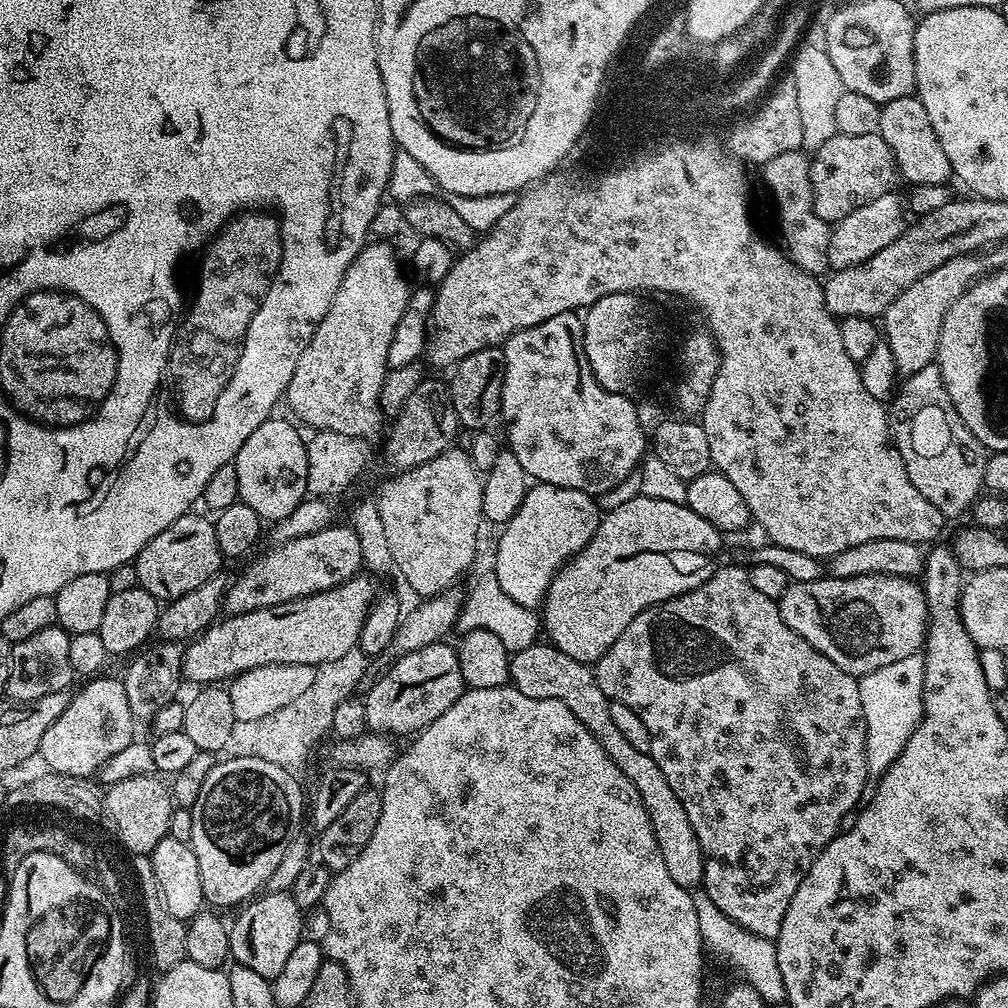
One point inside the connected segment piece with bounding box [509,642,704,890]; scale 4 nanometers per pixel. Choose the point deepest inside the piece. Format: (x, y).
(540, 670)

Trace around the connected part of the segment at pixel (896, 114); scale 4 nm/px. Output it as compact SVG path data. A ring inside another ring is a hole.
M913 94L906 98L894 98L894 102L880 105L880 136L890 146L890 154L896 163L897 173L909 181L909 185L938 186L947 185L953 179L950 158L942 150L942 142L938 142L938 134L934 134L934 126L930 126L930 118L926 114L926 106L922 106L920 97Z

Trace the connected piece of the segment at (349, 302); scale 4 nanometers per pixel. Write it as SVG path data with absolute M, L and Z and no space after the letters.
M388 242L365 243L363 255L369 260L350 262L326 318L322 318L306 350L302 350L286 393L291 415L301 425L363 438L371 438L379 430L380 395L390 371L390 338L394 338L394 326L398 326L410 295L391 246Z

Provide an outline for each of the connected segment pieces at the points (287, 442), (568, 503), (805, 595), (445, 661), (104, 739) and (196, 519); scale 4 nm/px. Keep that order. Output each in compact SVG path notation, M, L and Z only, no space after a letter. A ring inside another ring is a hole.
M276 419L262 422L262 426L242 442L242 450L238 450L234 461L238 470L239 503L250 506L264 522L286 518L309 495L305 437L300 437L301 429L291 419Z
M539 482L533 483L522 498L518 510L499 530L500 541L496 544L496 569L494 575L502 590L520 606L536 610L543 605L544 595L548 592L550 582L560 569L572 557L594 538L602 519L602 512L596 509L597 501L582 490L574 490L566 486L550 486Z
M855 576L854 578L821 578L814 582L792 582L781 594L778 607L786 626L794 630L814 650L826 654L834 666L842 666L857 678L870 674L890 662L917 655L923 649L928 630L928 607L923 587L906 576Z
M448 642L422 646L422 650L414 650L391 661L377 675L371 688L363 693L368 728L389 738L411 737L430 726L434 718L446 714L446 710L450 710L465 691L457 649Z
M100 674L89 679L85 683L88 685L80 693L77 691L66 710L62 710L62 718L58 718L58 722L54 722L54 726L50 726L46 734L42 734L39 751L46 758L49 772L62 776L92 778L99 773L106 758L130 746L134 738L134 721L130 702L126 702L124 681L117 677L115 680L108 675Z
M189 514L178 518L162 534L150 538L146 546L136 555L135 566L138 570L138 585L156 600L167 602L182 597L195 590L202 583L221 571L222 557L218 546L216 525L204 516Z

